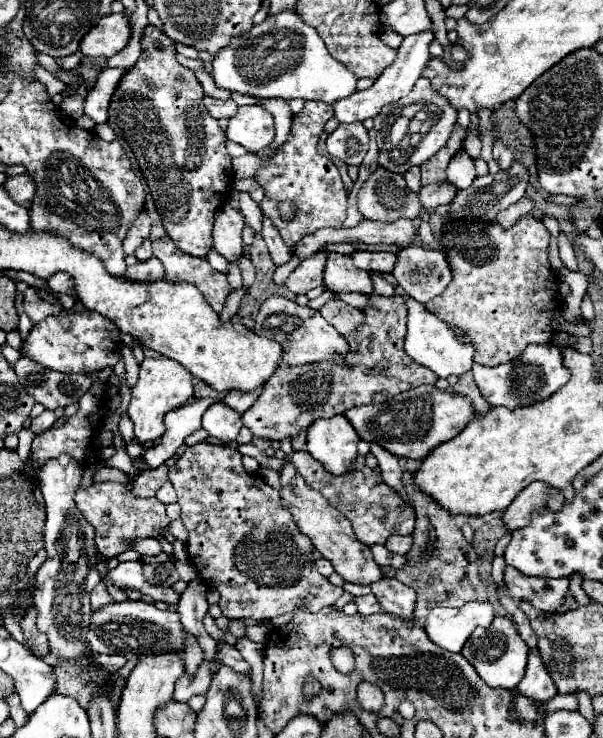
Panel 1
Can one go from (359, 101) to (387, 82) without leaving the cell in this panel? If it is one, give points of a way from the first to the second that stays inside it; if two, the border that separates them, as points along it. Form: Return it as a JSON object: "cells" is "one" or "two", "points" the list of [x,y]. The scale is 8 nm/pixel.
{"cells":"one","points":[[376,96]]}

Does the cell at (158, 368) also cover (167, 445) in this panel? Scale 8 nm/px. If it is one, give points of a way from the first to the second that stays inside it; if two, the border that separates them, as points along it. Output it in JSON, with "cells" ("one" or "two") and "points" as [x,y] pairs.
{"cells":"two","points":[[156,442],[165,432],[164,416],[170,410],[183,406],[193,397]]}

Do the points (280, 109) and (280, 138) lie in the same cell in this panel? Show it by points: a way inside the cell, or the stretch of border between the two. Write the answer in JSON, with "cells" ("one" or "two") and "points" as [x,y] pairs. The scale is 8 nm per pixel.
{"cells":"one","points":[[281,124]]}

